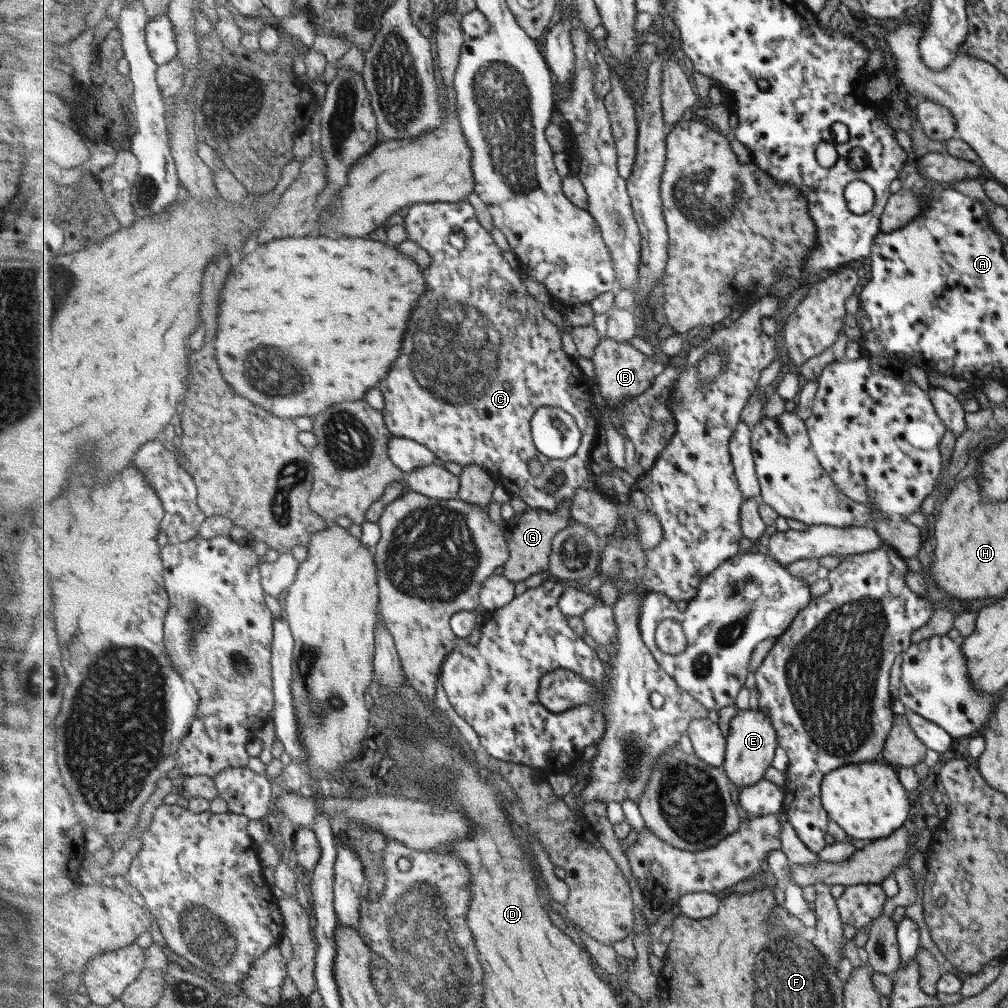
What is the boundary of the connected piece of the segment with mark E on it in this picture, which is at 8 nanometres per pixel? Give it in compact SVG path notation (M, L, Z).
M747 709L736 713L729 725L728 747L723 769L727 772L732 788L741 792L766 778L768 770L773 766L773 758L775 758L779 740L767 712L760 709Z

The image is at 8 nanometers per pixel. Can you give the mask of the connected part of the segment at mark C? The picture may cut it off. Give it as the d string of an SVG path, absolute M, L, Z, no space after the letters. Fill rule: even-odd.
M468 200L461 202L415 203L410 206L407 216L404 218L404 224L405 228L407 228L408 240L416 242L418 246L421 246L426 252L429 252L432 264L429 268L423 267L423 274L425 274L425 278L427 278L427 284L425 284L427 290L425 290L425 294L421 296L421 300L419 300L419 304L415 306L415 310L411 312L409 330L407 330L405 340L403 340L401 356L397 358L397 364L393 364L393 368L391 368L391 372L389 372L386 380L383 380L383 382L379 384L379 389L384 396L384 408L382 412L384 413L388 429L395 437L409 438L424 444L429 450L433 451L442 462L455 462L462 467L469 466L469 464L479 464L479 466L483 466L497 484L503 485L509 494L521 497L521 500L525 500L528 507L532 507L536 512L540 510L553 512L559 509L559 505L561 505L565 499L574 499L581 484L589 478L591 474L592 454L599 444L601 412L599 408L597 408L597 404L595 404L595 398L593 398L591 378L585 376L583 370L579 368L577 360L571 358L571 356L563 350L561 328L559 328L557 324L553 324L551 320L545 318L545 314L541 312L542 308L539 307L537 298L531 296L529 290L527 290L527 286L523 284L523 275L517 274L517 272L511 268L511 264L505 260L501 248L495 244L493 236L491 236L487 228L481 224L479 218L477 218L474 206ZM544 406L563 408L563 410L571 413L571 415L577 419L577 424L583 433L583 440L581 440L579 450L577 450L570 459L557 460L557 458L545 456L545 454L537 448L533 440L531 432L532 418L537 410ZM535 459L541 462L541 466L543 467L543 471L537 477L531 476L531 468L529 468L529 462ZM555 474L565 474L565 483L568 487L555 489L555 491L547 491L549 484L555 480Z

